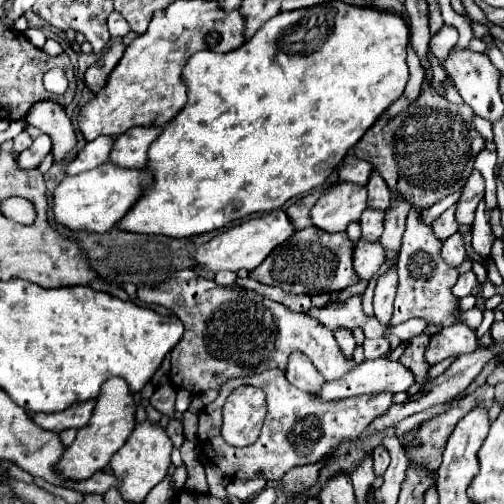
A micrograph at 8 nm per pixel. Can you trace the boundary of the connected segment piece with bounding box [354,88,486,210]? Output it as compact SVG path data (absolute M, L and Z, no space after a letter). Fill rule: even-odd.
M422 88L422 96L394 120L380 116L378 122L360 138L354 152L368 160L386 180L390 190L404 192L412 204L428 208L448 194L454 194L474 168L474 156L484 148L484 138L472 126L468 104L450 104L434 88Z

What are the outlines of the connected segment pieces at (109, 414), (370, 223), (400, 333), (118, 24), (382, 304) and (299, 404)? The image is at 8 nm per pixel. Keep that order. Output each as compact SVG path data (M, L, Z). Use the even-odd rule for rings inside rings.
M120 378L106 380L90 422L78 430L76 440L66 448L62 460L58 462L58 468L56 468L58 474L72 480L84 480L84 478L90 478L96 470L106 468L112 456L118 452L120 446L126 444L128 436L134 430L136 426L134 412L136 412L136 402L126 380L120 380Z
M366 208L366 212L360 216L360 228L362 228L362 240L364 242L378 242L384 222L384 212L374 212L372 208Z
M412 318L402 324L392 328L392 331L385 336L390 340L390 350L383 355L387 359L389 352L393 351L406 340L410 340L414 336L420 334L426 328L426 321L421 318Z
M112 12L108 18L108 30L112 36L124 36L130 32L128 22L124 22L124 18L118 12Z
M390 264L388 270L378 276L374 288L374 316L382 324L388 324L392 316L392 302L396 290L398 290L398 272L396 272L396 264Z
M264 370L252 376L230 378L220 386L218 398L208 406L204 406L204 410L200 412L198 446L202 454L214 466L218 466L222 474L226 474L228 478L250 480L254 476L264 476L268 482L278 482L288 470L296 466L314 464L316 460L322 460L326 454L330 454L342 440L362 434L370 426L370 422L382 416L392 404L394 404L392 392L354 396L354 398L342 398L342 400L330 400L330 402L316 400L312 394L300 392L296 386L292 386L286 380L286 374L282 370ZM240 384L250 384L266 392L268 414L264 418L262 432L252 446L230 448L230 444L226 444L224 438L220 436L222 406L226 396Z

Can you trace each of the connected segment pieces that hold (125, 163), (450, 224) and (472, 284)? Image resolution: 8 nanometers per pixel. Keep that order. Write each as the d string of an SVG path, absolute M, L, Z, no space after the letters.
M140 126L130 128L124 136L116 138L110 162L122 168L146 168L148 148L160 136L164 126Z
M450 206L444 214L440 214L436 220L434 220L434 232L436 236L440 236L440 240L446 240L448 236L452 236L456 230L458 230L458 222L456 222L456 206Z
M466 272L466 274L462 274L462 276L458 278L458 282L456 282L456 286L452 288L452 292L454 292L454 296L462 298L462 296L472 294L472 290L474 290L476 286L480 286L476 274L474 274L474 272Z

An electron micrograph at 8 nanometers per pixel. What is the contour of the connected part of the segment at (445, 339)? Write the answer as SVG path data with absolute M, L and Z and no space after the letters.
M456 324L452 328L442 328L428 346L428 364L436 364L454 354L466 354L476 350L476 334L466 324Z

